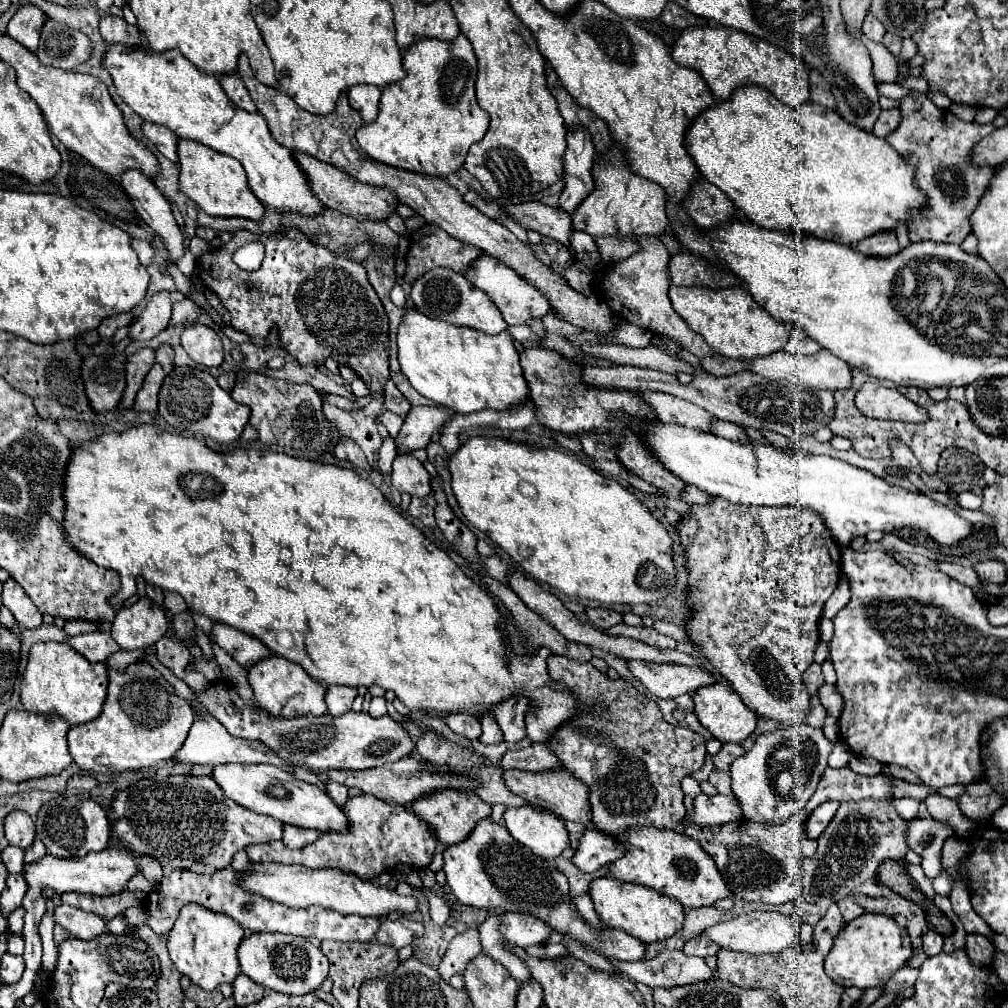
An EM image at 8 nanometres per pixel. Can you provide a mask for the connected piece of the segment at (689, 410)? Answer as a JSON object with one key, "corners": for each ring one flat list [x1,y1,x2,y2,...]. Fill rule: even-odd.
{"corners":[[637,390,637,396,645,404,649,404,649,408,657,414,661,422,675,422,675,424,683,424,705,432,711,430,713,416,687,400,681,400,663,392,643,392,643,390]]}

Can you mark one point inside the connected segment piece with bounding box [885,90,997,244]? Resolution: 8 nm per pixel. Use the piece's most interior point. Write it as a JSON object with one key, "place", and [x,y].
{"place":[936,142]}

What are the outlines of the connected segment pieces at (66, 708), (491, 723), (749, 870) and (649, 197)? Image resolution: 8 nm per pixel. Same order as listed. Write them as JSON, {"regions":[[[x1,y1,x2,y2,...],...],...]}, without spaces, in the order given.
{"regions":[[[37,642,21,680,21,704,29,712,57,714,71,726,95,720,107,696,107,666,87,662,67,642]],[[485,710,485,714,481,714,481,724,483,724,483,734,479,740,483,744,499,744,503,738,501,728,497,726,497,722,489,710]],[[745,818,723,826,687,826,685,834,701,844,725,878,731,894,743,902,785,904,801,894,801,850,793,844,783,826,761,826]],[[613,142,613,154,609,154,613,162,605,162,605,158,595,158,593,166,593,180,595,180,595,190,577,206,577,212,571,214,573,218,573,228,587,232,591,236,637,236,637,234,651,234,659,236,665,232,667,226,667,194,663,188,653,180,647,180,639,174,635,174,629,168,627,152,621,144]]]}

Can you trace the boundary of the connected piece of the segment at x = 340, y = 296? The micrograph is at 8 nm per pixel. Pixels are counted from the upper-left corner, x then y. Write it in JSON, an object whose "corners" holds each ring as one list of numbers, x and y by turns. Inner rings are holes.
{"corners":[[281,228,279,232,275,232,273,236,267,234,251,234,247,230,237,230,233,232,233,238,229,240,229,244,211,250,207,254,203,254,197,260,197,268,195,274,197,278,207,284,207,288,211,292,215,292,221,302,225,304,225,308,231,314,231,326,237,328,239,332,245,332,253,338,255,346,265,348,265,336,271,332,273,326,279,326,279,336,281,336,281,344,287,352,291,352,295,358,299,358,299,362,309,364,323,364,327,356,335,358,339,364,349,364,365,384,369,384,367,388,371,392,383,392,385,382,389,380,389,320,385,318,385,310,381,300,377,298,373,286,367,280,367,270,353,260,347,260,339,254,333,254,329,250,325,250,323,246,313,246,313,242,309,242,309,238,305,238,305,234,301,234,301,230,297,232,297,228],[247,242,263,242,265,244,265,260,261,264,261,268,257,272,243,272,239,270,239,266,233,262,233,254,237,248,241,248],[243,282,253,282,255,292,247,292]]}

